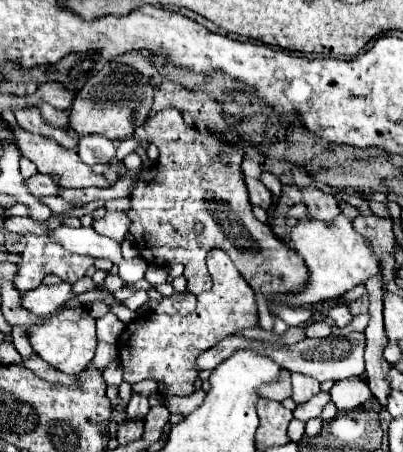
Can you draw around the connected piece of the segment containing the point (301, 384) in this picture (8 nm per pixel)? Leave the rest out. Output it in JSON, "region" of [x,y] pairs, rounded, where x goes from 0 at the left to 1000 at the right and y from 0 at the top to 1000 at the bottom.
{"region":[[[727,827],[727,872],[722,872],[722,885],[732,894],[757,894],[767,881],[792,872],[792,863],[797,858],[792,858],[792,845],[782,836]]]}

